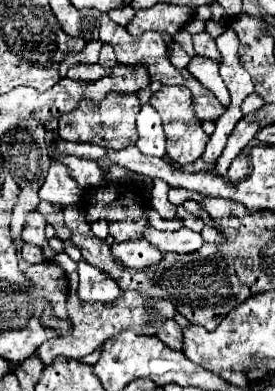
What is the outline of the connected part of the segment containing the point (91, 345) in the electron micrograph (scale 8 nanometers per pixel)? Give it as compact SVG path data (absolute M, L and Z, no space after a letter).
M122 291L122 295L114 303L80 303L74 293L68 297L68 315L74 323L74 331L70 337L60 339L48 339L38 347L38 355L44 365L50 365L50 361L58 355L70 357L70 359L82 359L84 355L92 353L96 347L100 347L104 341L108 341L112 335L130 329L138 335L154 335L156 327L162 325L166 319L172 319L176 309L166 299L152 299L146 295L140 295L136 291Z

